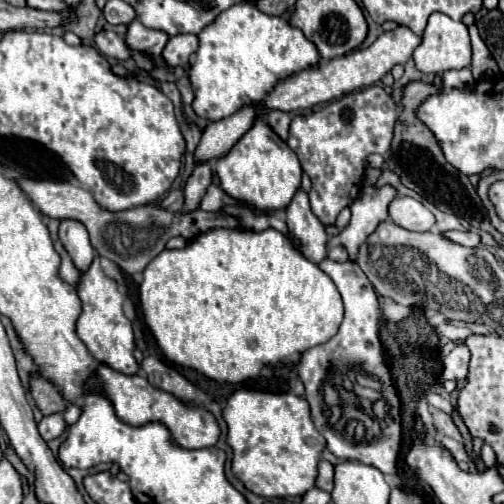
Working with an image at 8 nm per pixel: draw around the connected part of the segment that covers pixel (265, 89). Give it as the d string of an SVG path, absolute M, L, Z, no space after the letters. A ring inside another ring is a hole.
M247 2L227 8L223 14L219 14L219 18L215 18L215 22L207 24L197 34L197 38L199 38L199 48L195 52L195 62L189 70L189 82L195 92L193 110L199 118L205 118L211 122L231 116L243 104L261 100L273 90L273 86L279 80L299 70L305 70L307 66L315 66L321 60L315 44L309 42L299 28L293 28L285 16L263 14L255 4L247 4Z

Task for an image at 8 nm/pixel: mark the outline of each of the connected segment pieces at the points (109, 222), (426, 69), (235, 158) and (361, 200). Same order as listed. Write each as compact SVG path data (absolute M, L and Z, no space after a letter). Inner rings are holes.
M17 178L17 184L23 188L23 192L33 200L33 204L41 210L41 214L55 218L55 220L77 220L81 222L91 238L91 246L97 250L101 258L107 258L115 262L119 268L123 268L127 274L141 274L145 266L165 250L165 244L173 236L183 236L187 240L215 228L237 228L239 222L233 216L221 214L221 212L203 212L195 210L191 214L183 212L167 212L159 208L157 204L137 206L121 212L109 212L97 206L93 196L83 190L81 186L67 182L67 180L35 180L35 178Z
M431 14L427 28L421 36L421 44L413 52L413 60L417 70L423 74L441 74L447 70L461 70L471 64L471 42L469 42L469 32L463 22L455 22L447 18L445 14Z
M257 118L253 128L229 150L225 158L215 162L221 188L237 202L255 208L259 212L285 210L301 188L301 166L295 152L263 122Z
M383 186L383 188L373 188L373 192L361 190L359 198L351 204L351 220L328 242L329 247L343 246L349 252L349 260L357 260L357 250L359 246L367 240L369 234L375 232L377 224L389 216L387 208L389 202L397 196L395 188Z

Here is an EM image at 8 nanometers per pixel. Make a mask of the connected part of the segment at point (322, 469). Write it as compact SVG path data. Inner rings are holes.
M327 460L319 462L319 476L317 476L317 488L331 492L333 486L333 466Z

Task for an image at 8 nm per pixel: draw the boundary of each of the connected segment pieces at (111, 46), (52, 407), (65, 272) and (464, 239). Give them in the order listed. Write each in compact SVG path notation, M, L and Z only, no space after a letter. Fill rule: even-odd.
M101 30L95 34L95 42L97 42L97 50L107 56L107 58L115 58L115 60L125 60L129 58L129 48L125 46L123 36L115 34L113 30Z
M31 374L29 392L31 392L33 400L35 400L35 406L41 410L43 416L65 410L65 400L63 400L61 392L51 382L41 378L39 374Z
M55 242L55 250L57 250L59 256L61 256L61 272L59 272L61 278L63 278L67 284L71 284L71 286L77 288L77 284L79 284L79 272L77 272L77 268L73 266L71 258L65 254L61 242Z
M453 230L453 232L445 232L445 236L449 240L453 240L453 242L457 242L457 244L469 246L469 248L475 248L475 246L481 244L481 236L475 234L475 232L471 232L471 230L467 230L467 232L455 232Z

